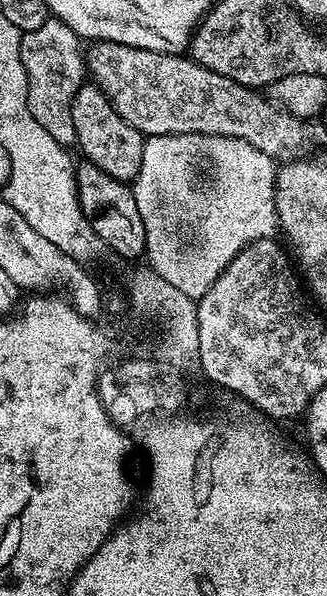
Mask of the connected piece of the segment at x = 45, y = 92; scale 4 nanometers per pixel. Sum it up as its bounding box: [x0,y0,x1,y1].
[20,18,85,144]

